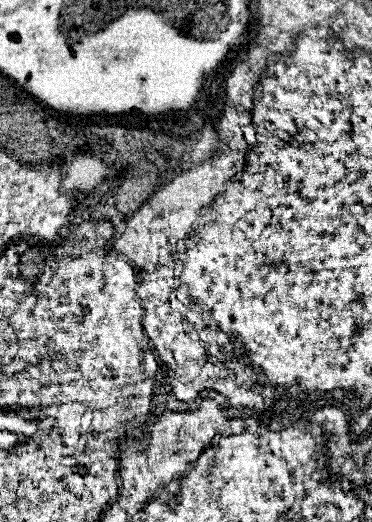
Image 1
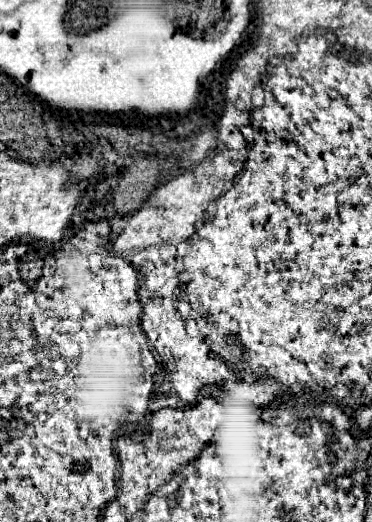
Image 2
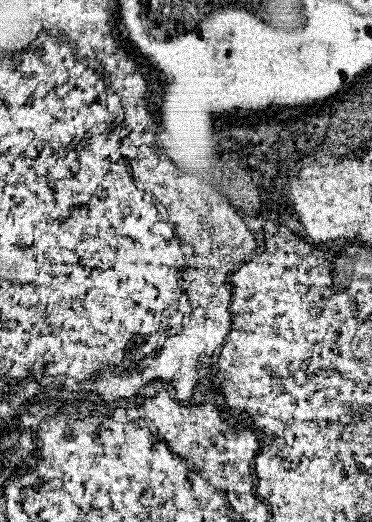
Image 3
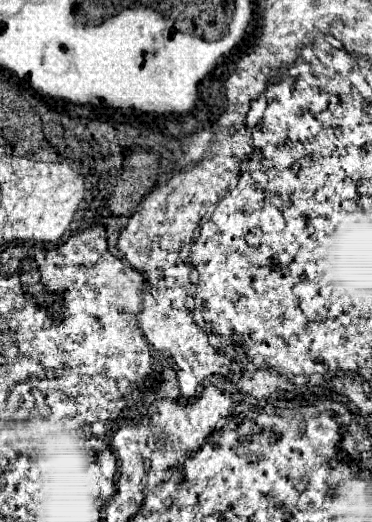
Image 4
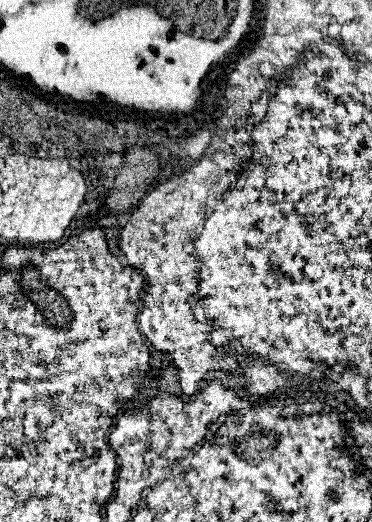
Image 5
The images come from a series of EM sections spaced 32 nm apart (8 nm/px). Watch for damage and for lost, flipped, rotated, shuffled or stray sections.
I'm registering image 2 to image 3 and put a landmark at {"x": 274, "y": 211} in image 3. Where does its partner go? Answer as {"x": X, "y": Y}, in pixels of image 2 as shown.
{"x": 97, "y": 211}

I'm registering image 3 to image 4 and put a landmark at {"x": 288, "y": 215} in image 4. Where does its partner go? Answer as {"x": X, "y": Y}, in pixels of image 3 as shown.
{"x": 83, "y": 215}

